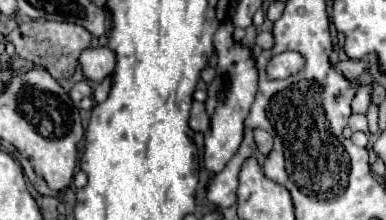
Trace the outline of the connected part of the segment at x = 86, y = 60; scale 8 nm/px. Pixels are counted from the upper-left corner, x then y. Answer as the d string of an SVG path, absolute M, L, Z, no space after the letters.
M107 46L87 48L79 56L79 66L87 80L101 82L111 74L111 68L115 68L115 56L111 56L111 50Z

